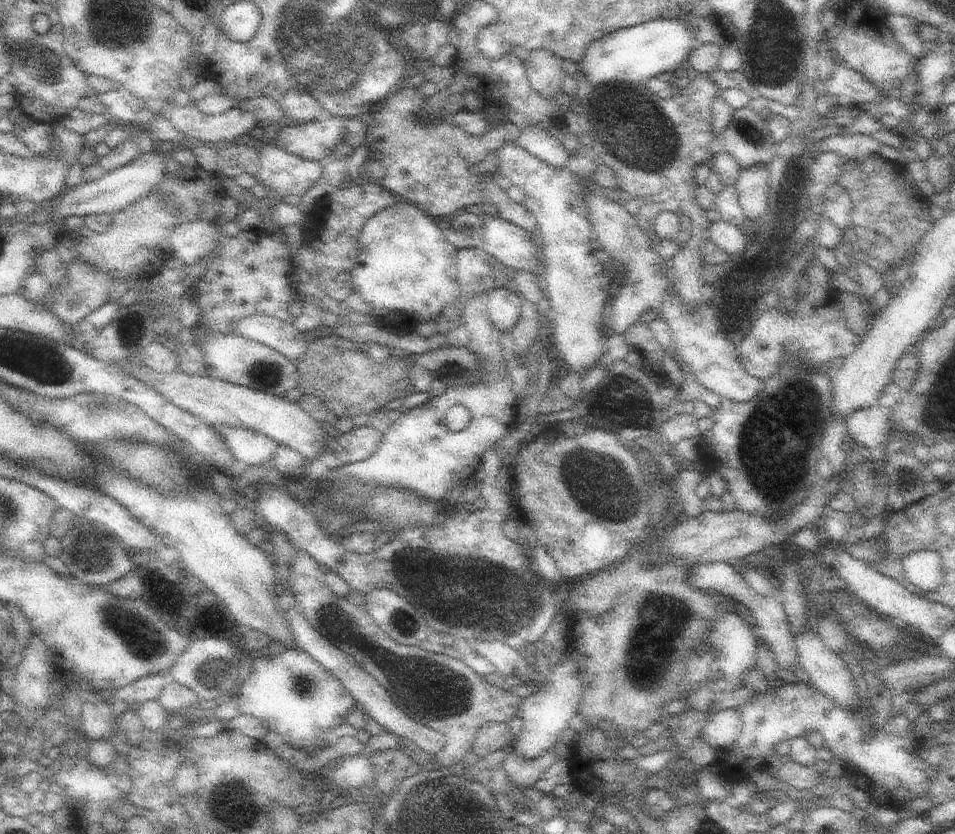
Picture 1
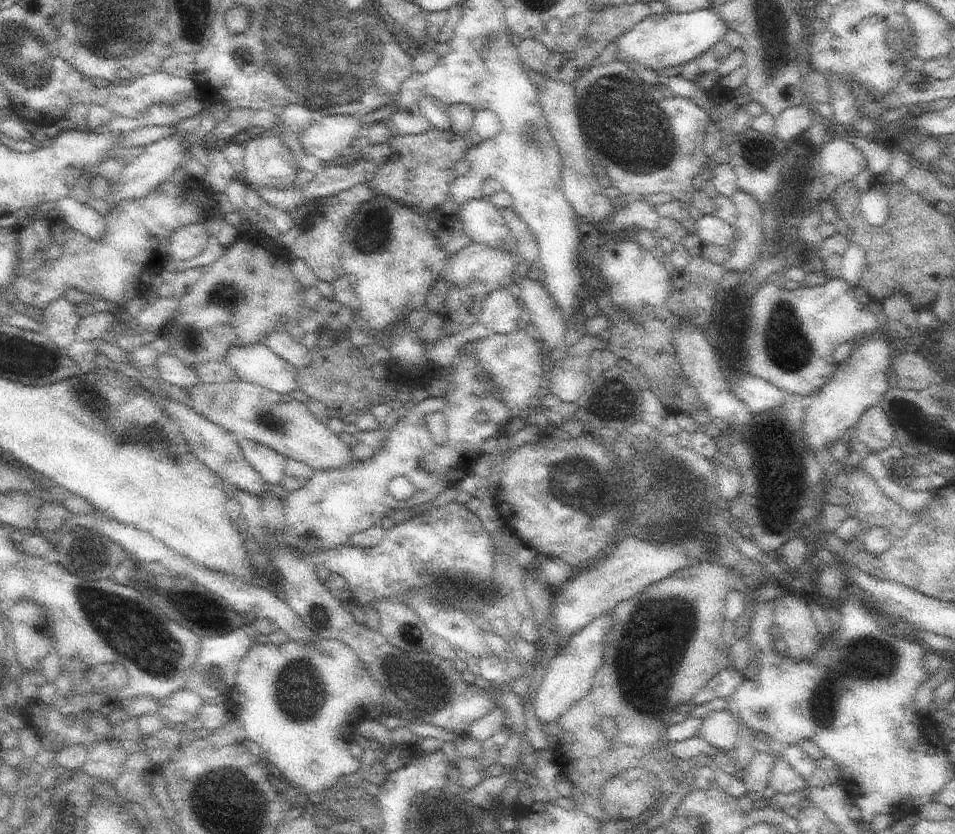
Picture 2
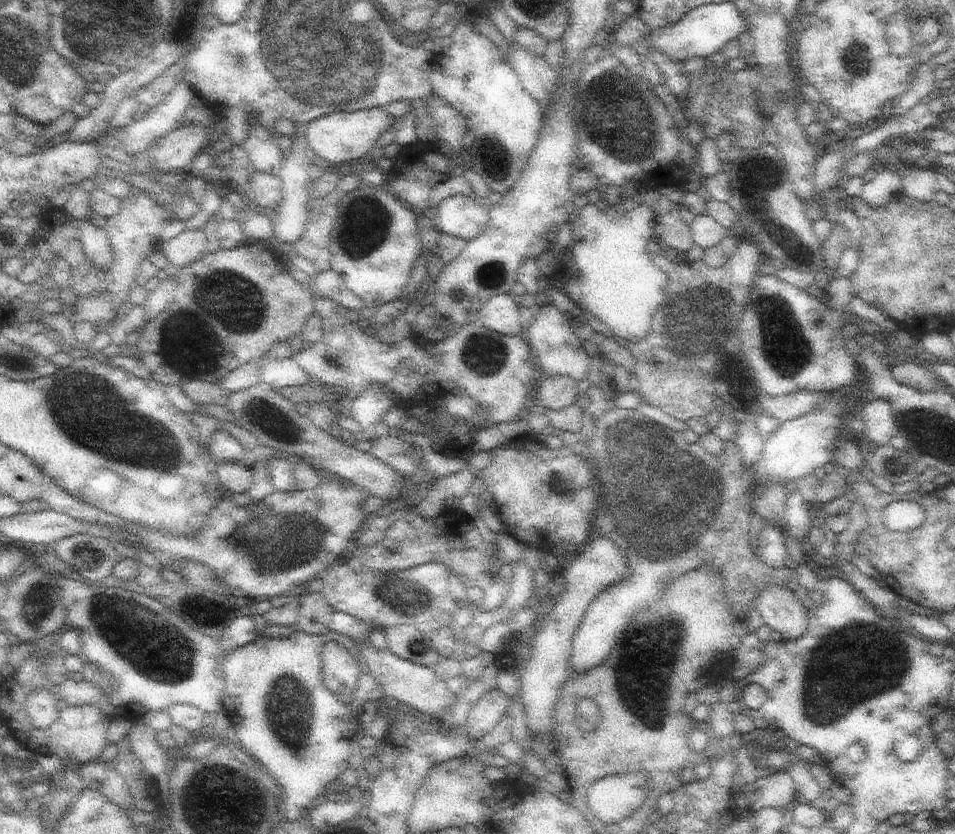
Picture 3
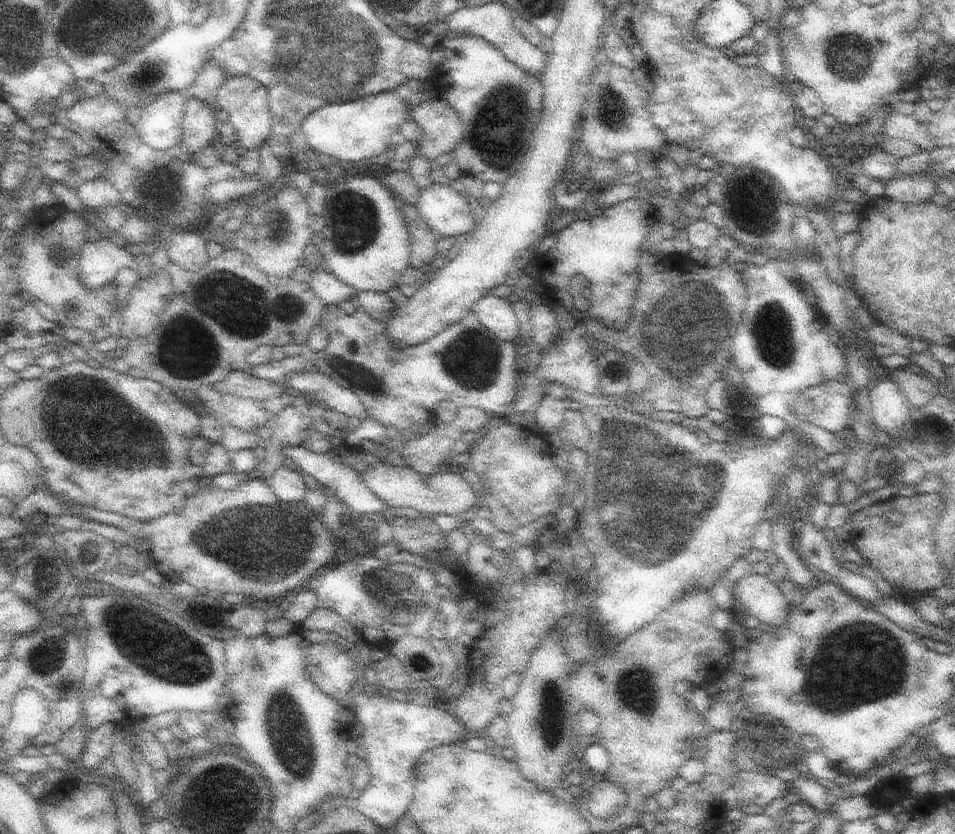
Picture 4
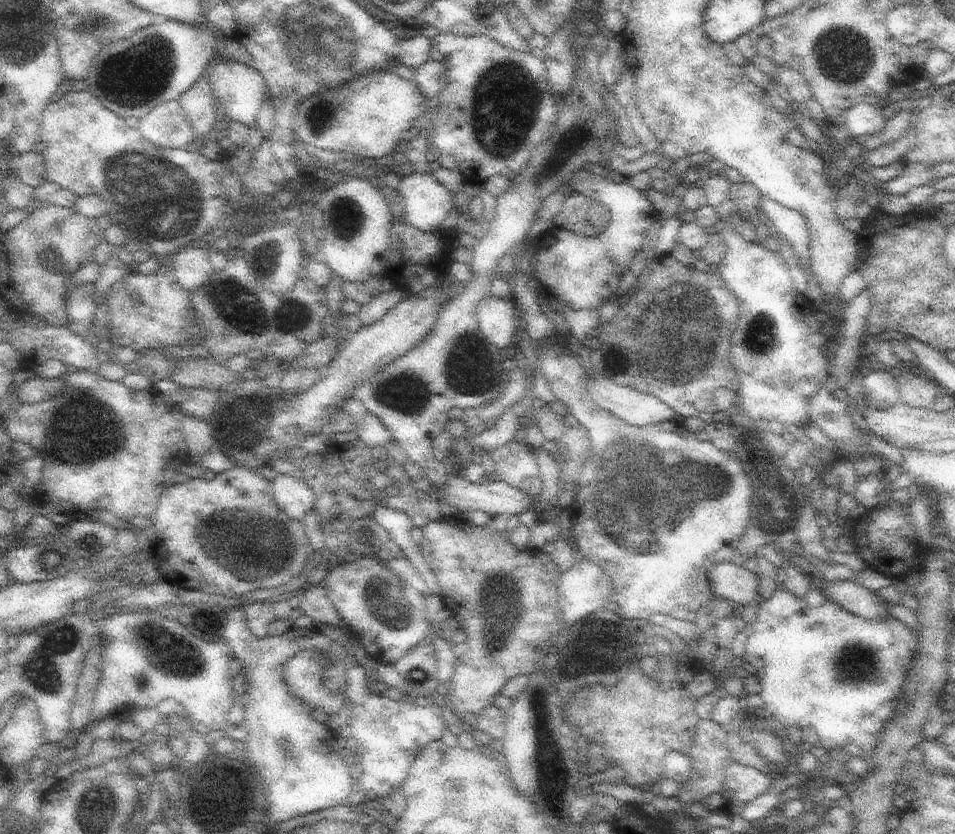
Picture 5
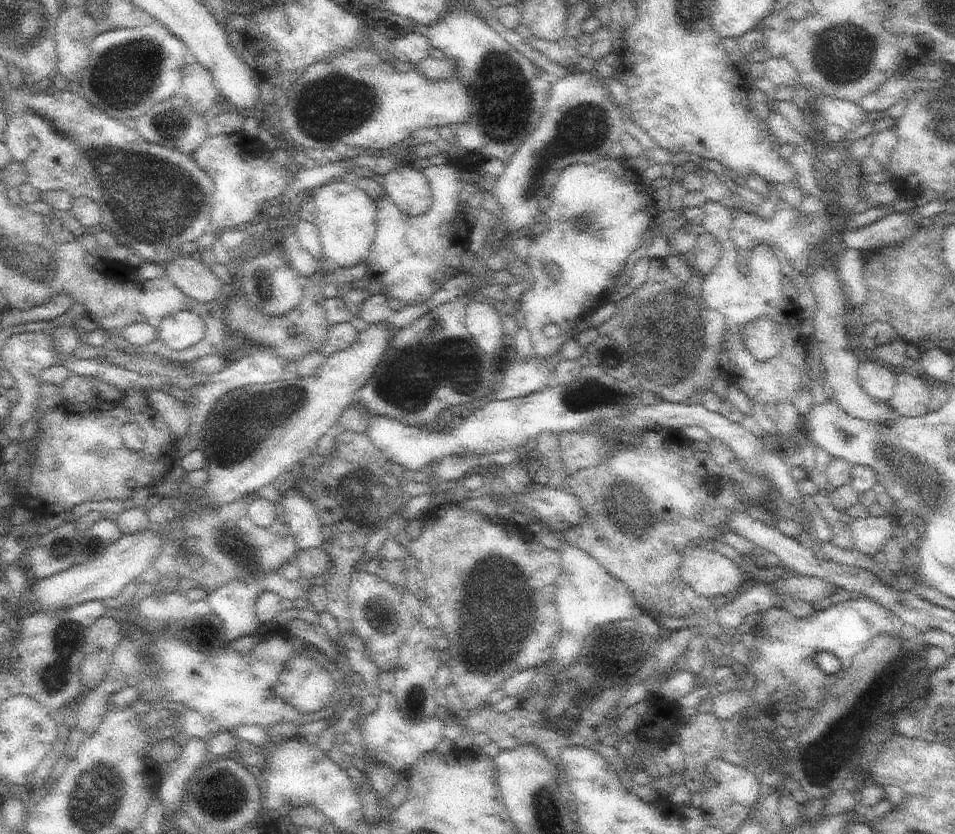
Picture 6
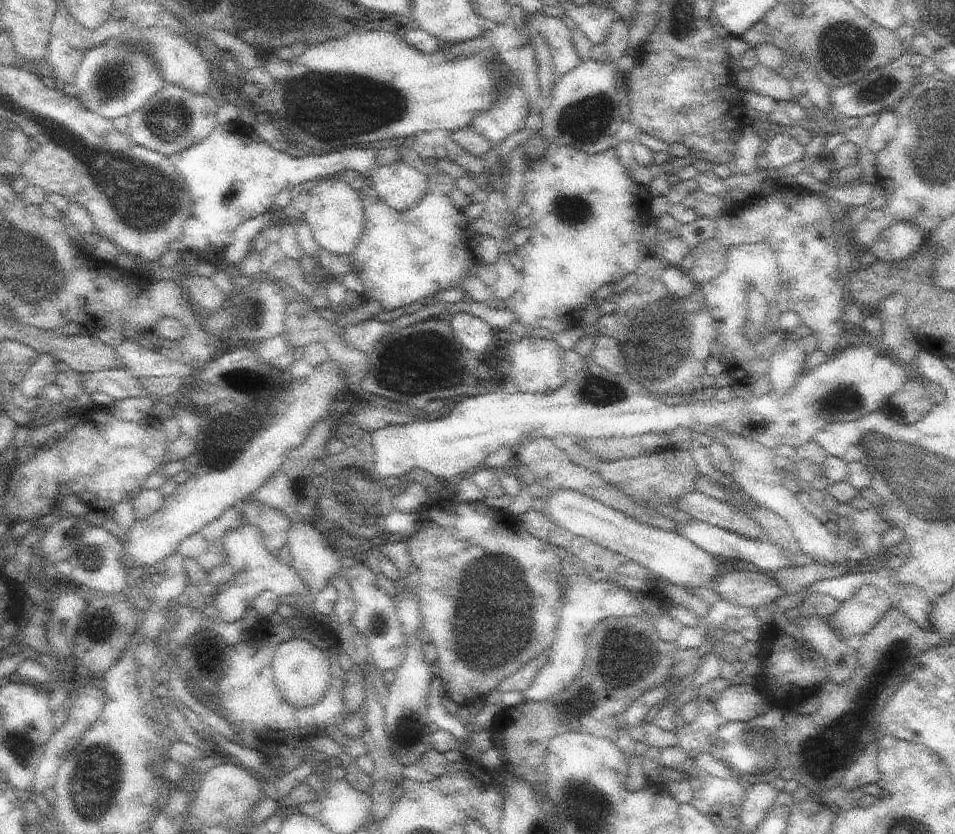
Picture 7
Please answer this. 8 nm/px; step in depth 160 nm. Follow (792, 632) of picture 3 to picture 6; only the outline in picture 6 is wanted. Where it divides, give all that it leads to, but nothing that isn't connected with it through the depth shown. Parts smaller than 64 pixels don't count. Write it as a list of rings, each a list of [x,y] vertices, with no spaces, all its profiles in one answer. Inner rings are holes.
[[[707,546],[688,547],[680,552],[681,577],[698,594],[708,598],[736,592],[750,575],[745,566],[736,564]]]

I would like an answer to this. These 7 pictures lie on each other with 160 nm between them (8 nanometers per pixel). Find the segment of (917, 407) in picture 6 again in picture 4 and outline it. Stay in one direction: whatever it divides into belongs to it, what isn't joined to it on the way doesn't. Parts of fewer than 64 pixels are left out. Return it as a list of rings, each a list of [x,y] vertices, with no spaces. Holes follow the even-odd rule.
[[[897,370],[888,373],[900,392],[912,407],[926,406],[936,395],[938,395],[938,384],[910,372],[910,370]]]

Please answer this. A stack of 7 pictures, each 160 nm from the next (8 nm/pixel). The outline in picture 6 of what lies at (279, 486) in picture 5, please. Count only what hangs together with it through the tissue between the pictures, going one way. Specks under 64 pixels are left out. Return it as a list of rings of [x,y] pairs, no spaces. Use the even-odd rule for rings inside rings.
[[[300,487],[287,490],[283,494],[281,505],[288,526],[301,550],[325,547],[318,511],[304,490]]]

